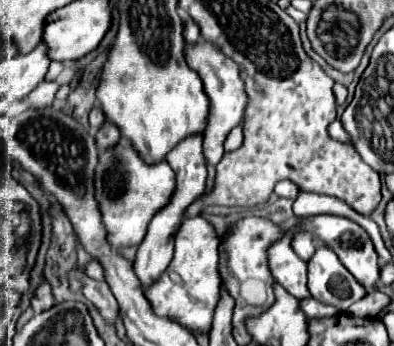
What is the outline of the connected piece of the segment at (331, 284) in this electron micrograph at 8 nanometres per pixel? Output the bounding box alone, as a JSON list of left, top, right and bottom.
[308,246,366,312]

